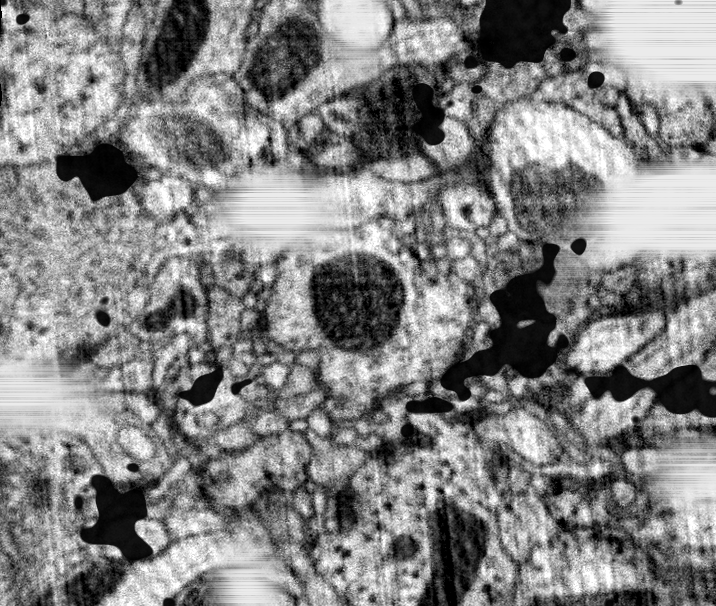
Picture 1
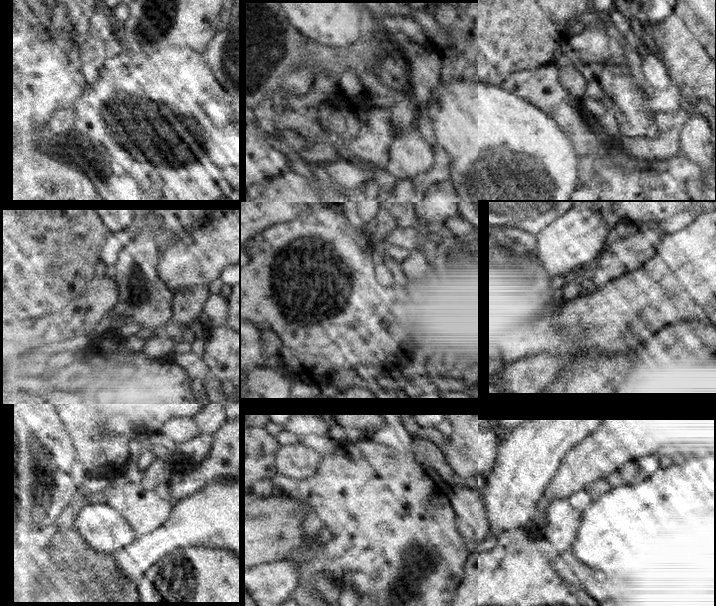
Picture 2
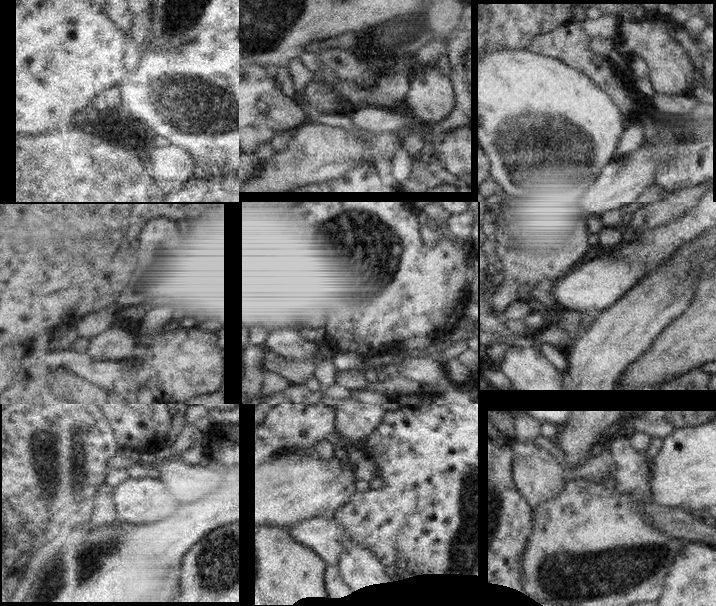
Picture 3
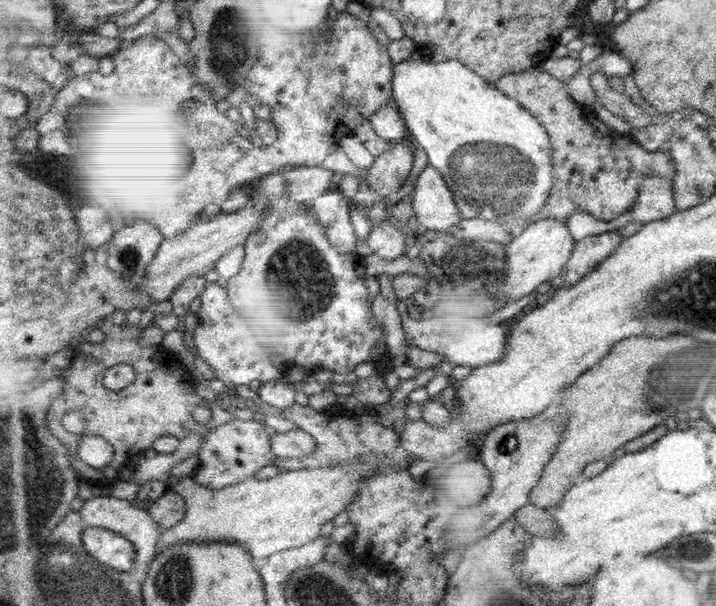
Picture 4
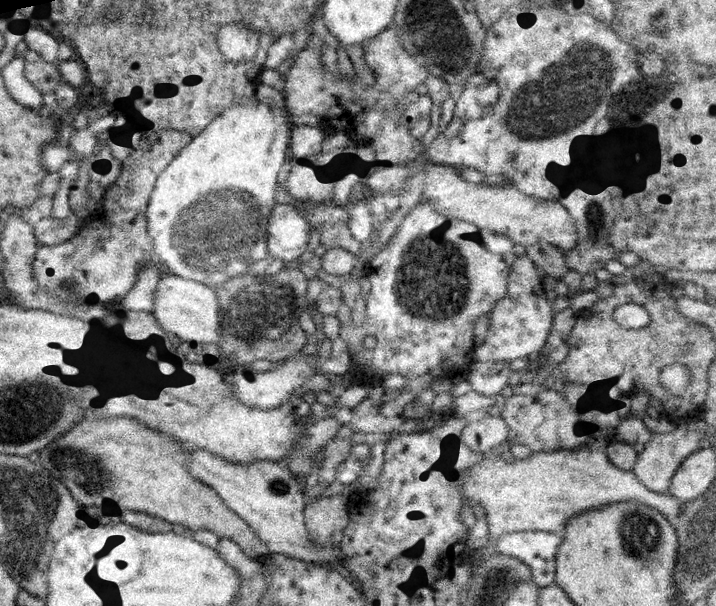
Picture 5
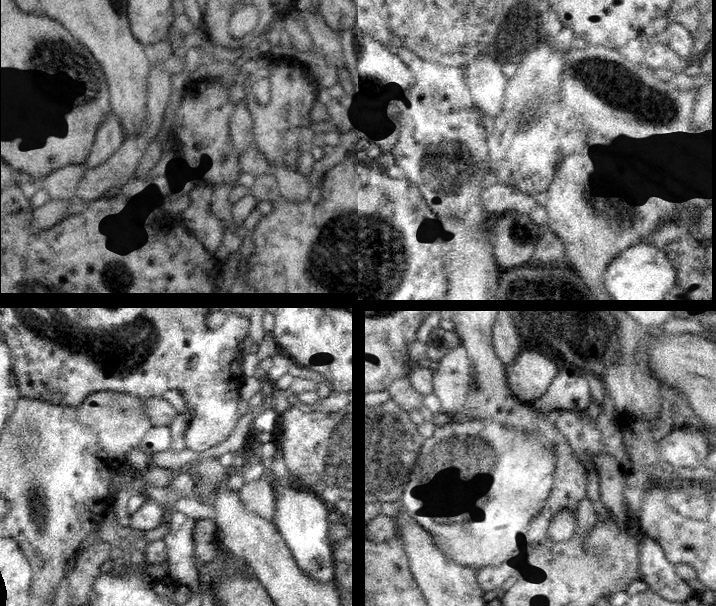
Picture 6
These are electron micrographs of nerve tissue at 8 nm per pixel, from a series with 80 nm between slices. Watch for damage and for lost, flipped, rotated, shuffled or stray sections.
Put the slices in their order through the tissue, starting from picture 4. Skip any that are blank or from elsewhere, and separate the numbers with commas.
4, 5, 2, 3, 1, 6

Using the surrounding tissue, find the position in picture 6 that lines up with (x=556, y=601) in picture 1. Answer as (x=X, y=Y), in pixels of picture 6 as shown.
(x=46, y=442)

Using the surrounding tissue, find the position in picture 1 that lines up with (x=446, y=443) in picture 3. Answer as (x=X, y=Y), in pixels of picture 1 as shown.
(x=424, y=489)

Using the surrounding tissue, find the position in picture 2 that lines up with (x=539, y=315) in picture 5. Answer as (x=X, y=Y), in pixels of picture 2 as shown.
(x=212, y=351)

